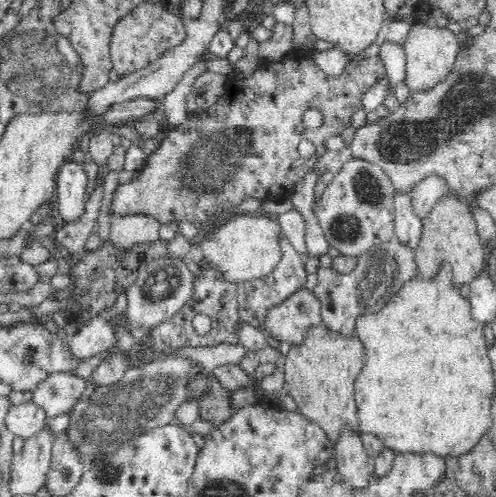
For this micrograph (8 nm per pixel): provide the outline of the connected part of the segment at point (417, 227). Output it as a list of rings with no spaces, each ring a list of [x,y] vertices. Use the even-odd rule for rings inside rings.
[[[395,191],[392,196],[395,217],[395,235],[404,244],[413,248],[420,240],[422,230],[421,217],[415,211],[411,191]]]

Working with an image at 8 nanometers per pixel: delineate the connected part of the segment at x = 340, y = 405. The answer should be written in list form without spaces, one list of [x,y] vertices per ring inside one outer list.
[[[322,321],[304,330],[300,342],[290,343],[284,360],[284,377],[299,413],[314,421],[331,440],[339,436],[342,426],[358,430],[356,380],[364,364],[362,341],[355,333],[344,334],[328,327]]]

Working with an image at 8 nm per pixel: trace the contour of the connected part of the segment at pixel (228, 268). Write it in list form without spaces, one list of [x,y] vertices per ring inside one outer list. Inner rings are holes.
[[[239,214],[230,217],[213,233],[202,235],[196,245],[203,249],[205,258],[209,258],[228,280],[256,279],[270,273],[280,259],[276,234],[282,231],[277,218],[256,214]]]

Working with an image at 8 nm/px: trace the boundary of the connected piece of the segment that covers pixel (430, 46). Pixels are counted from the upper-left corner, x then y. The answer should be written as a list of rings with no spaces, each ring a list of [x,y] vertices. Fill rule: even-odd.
[[[421,19],[416,20],[408,30],[408,37],[403,47],[407,56],[405,80],[412,88],[430,88],[440,82],[450,72],[458,52],[458,35],[454,34],[450,28],[440,28],[440,26],[430,26]]]

